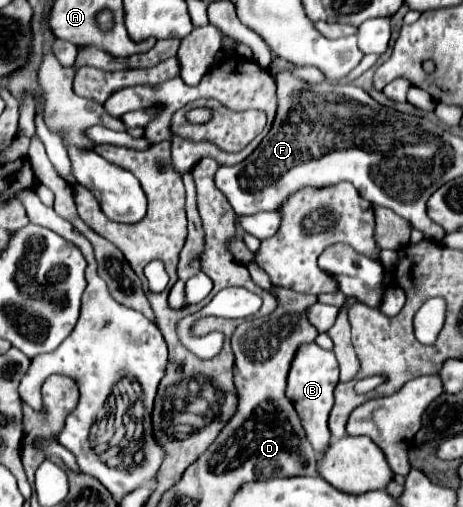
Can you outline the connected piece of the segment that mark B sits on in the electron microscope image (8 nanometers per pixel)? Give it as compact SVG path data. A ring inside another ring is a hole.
M309 342L307 346L299 346L293 362L291 362L291 370L287 376L287 398L291 400L291 404L295 406L303 430L311 442L311 446L317 450L317 454L321 454L327 444L329 444L329 428L327 428L327 416L329 410L333 406L333 390L339 382L339 366L335 360L335 354L331 350L323 350L319 348L315 342Z

